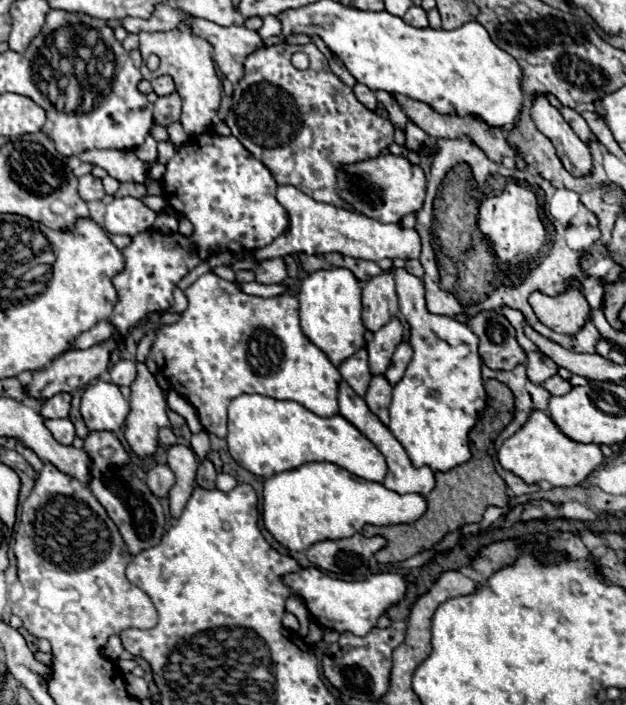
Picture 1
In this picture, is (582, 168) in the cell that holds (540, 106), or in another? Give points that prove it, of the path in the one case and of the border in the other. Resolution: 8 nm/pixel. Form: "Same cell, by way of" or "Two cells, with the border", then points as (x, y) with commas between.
Same cell, by way of (553, 124), (574, 157)

